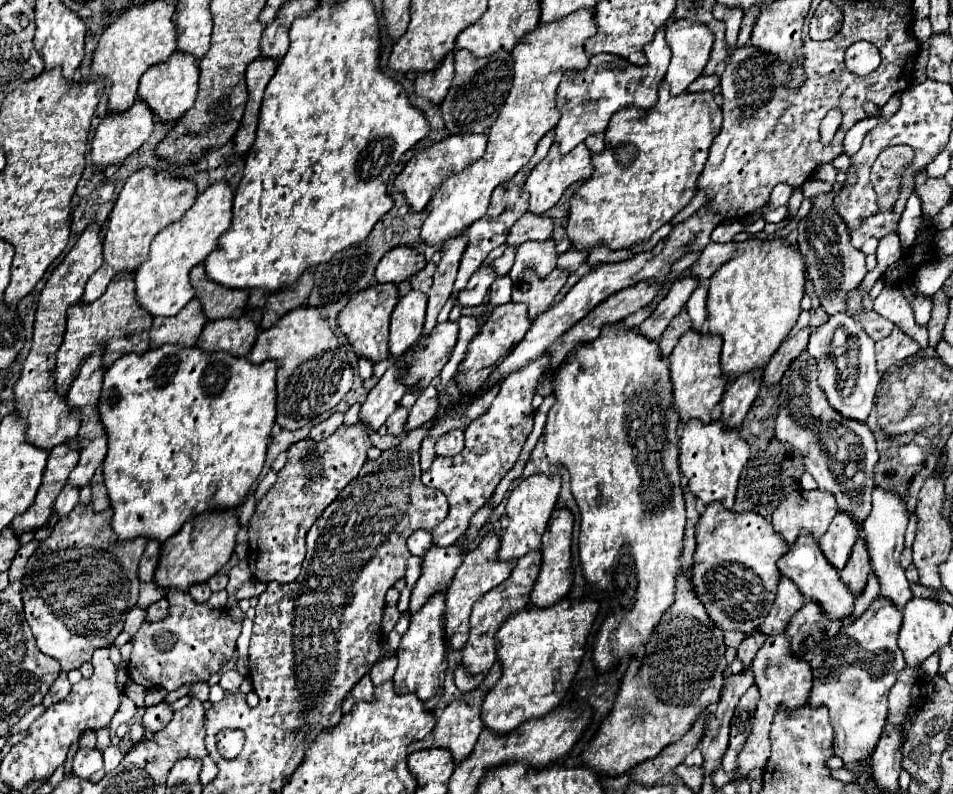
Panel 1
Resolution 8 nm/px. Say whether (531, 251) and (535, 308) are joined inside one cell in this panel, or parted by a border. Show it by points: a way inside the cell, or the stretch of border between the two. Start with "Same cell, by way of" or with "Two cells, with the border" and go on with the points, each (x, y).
Two cells, with the border (513, 281), (516, 281), (519, 275), (526, 270), (534, 271), (541, 277), (544, 277), (557, 267)

